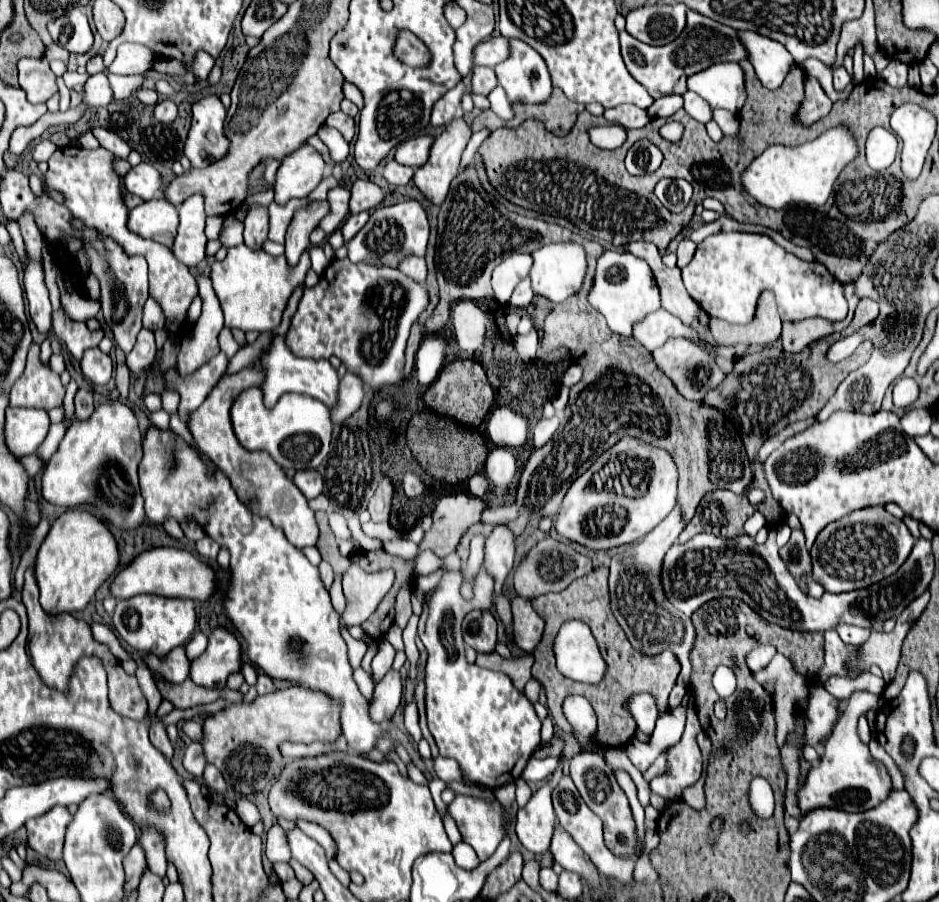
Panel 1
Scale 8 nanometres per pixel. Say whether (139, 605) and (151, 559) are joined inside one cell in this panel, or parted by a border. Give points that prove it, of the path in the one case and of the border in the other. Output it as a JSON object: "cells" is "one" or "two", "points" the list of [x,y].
{"cells":"two","points":[[117,601],[123,599],[132,599],[134,596],[138,596],[140,594],[155,594],[156,596],[165,596],[165,599],[192,599],[197,602]]}

